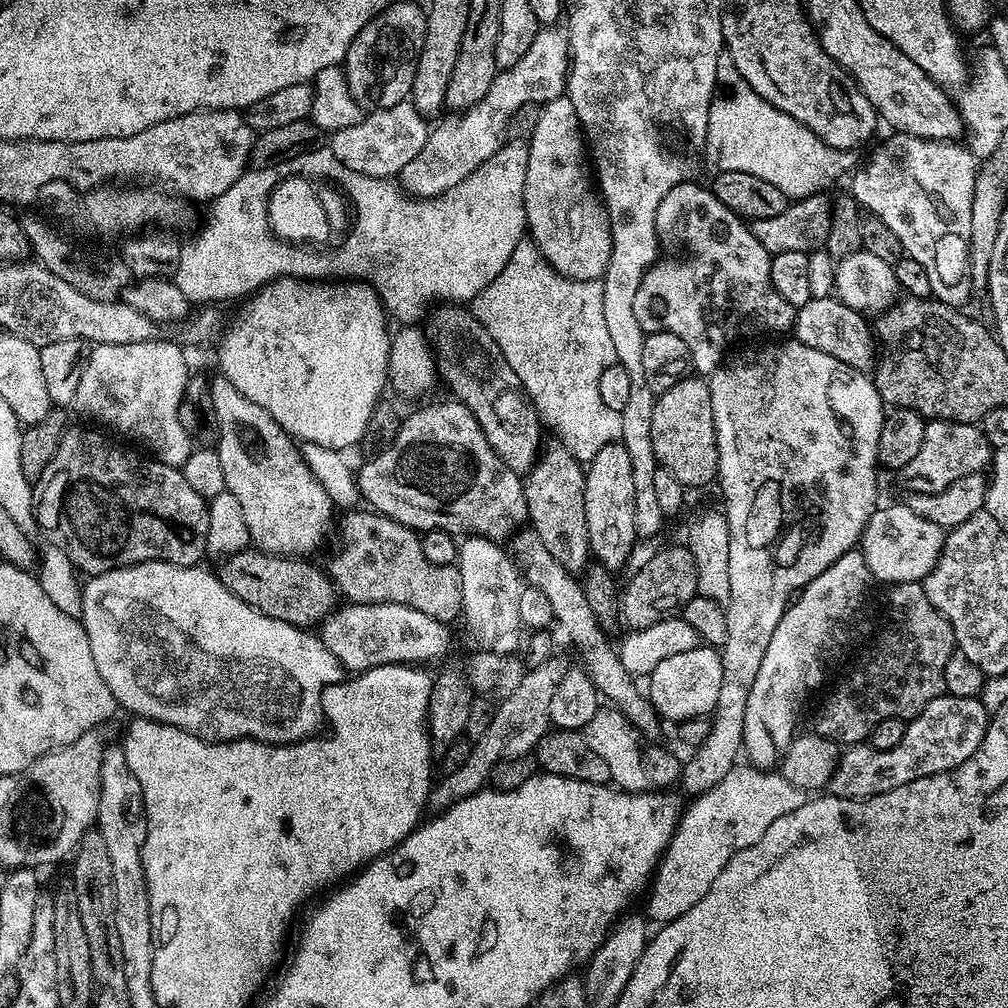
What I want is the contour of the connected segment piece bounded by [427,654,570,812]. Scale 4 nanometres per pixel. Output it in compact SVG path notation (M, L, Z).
M553 654L546 661L525 671L517 689L499 701L490 726L473 741L471 754L466 762L458 770L443 775L443 779L433 785L427 803L431 809L434 808L433 811L443 811L462 797L481 791L491 779L493 766L500 759L529 755L535 749L536 744L550 730L550 705L557 686L569 667L569 661L559 654Z

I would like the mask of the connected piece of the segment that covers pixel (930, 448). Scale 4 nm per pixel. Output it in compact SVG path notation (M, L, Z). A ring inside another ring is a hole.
M928 420L922 447L918 450L917 456L911 462L906 462L902 469L904 484L914 494L941 492L946 490L946 486L950 486L950 482L958 482L958 478L966 478L975 472L984 472L989 467L993 455L993 447L988 444L984 432L976 424L959 424L953 420Z

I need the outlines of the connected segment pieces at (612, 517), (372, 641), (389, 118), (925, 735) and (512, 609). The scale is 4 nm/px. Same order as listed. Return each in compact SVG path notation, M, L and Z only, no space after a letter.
M623 442L602 446L598 454L590 457L584 473L584 493L592 556L607 568L623 569L638 541L634 526L634 466Z
M351 602L341 603L339 606L332 609L332 612L329 616L325 616L322 623L318 628L318 635L323 644L326 645L334 654L334 658L340 661L341 665L345 669L349 668L349 673L359 674L361 672L366 672L370 668L377 668L380 664L399 664L401 662L424 662L420 660L434 660L438 656L444 656L448 652L448 646L452 642L452 636L448 633L449 625L443 620L439 620L437 616L431 616L426 614L422 610L417 608L411 608L405 604L354 604Z
M403 102L389 108L369 111L362 122L346 126L331 133L332 156L341 160L350 170L367 176L381 178L395 177L426 146L430 131L429 121L410 102Z
M947 694L934 698L934 702L907 721L902 742L898 742L894 750L874 750L867 743L845 747L832 774L831 795L842 796L845 800L865 800L868 796L886 794L898 786L906 786L918 778L954 770L978 750L989 719L990 712L983 699Z
M465 535L459 541L459 546L462 620L465 620L473 634L478 636L481 649L505 654L515 653L520 644L520 632L525 631L522 622L522 594L526 587L517 561L511 555L508 557L500 549L503 547L487 536Z

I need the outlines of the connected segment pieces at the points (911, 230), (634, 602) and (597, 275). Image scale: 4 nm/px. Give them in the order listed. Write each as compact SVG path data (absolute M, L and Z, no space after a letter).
M902 132L899 134L892 134L892 137L865 162L864 168L857 167L855 169L856 177L852 180L852 192L850 192L851 199L855 200L857 204L863 206L871 215L876 216L886 226L890 226L890 230L894 230L894 234L899 238L901 245L905 249L912 248L915 244L925 244L926 247L932 251L932 268L934 273L934 280L937 285L940 284L944 288L948 288L947 299L952 302L960 302L956 300L964 300L968 295L974 292L972 287L972 267L970 266L970 242L971 242L971 211L974 205L975 198L975 182L978 171L978 161L973 156L972 151L968 149L963 143L953 142L952 140L932 140L926 136L915 136L910 132Z
M687 546L680 548L661 547L646 566L627 577L628 585L623 585L619 597L623 623L635 630L654 626L654 622L667 620L669 616L679 613L692 596L697 595L696 567L692 551Z
M567 94L547 101L538 114L538 126L534 126L528 145L528 165L526 166L526 206L527 229L536 245L540 247L548 263L556 271L572 280L600 280L610 262L612 249L612 223L608 220L608 210L590 167L590 156L586 151L586 141L576 113L574 102Z

